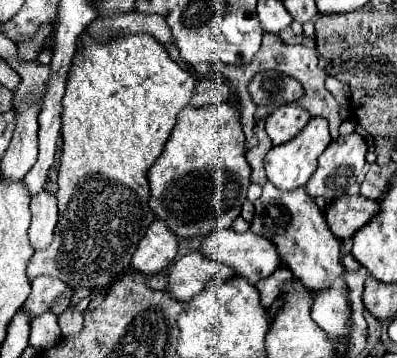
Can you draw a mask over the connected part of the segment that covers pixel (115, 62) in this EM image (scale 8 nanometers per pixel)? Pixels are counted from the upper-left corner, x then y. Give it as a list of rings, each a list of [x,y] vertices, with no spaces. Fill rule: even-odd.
[[[127,35],[127,37],[115,37],[109,41],[93,41],[87,37],[83,51],[77,55],[69,79],[67,79],[67,87],[65,87],[65,95],[63,95],[63,127],[61,127],[61,137],[63,137],[63,153],[61,153],[61,165],[59,165],[59,189],[57,189],[57,209],[59,209],[59,221],[55,225],[55,237],[53,243],[45,249],[39,251],[31,257],[29,265],[27,265],[27,275],[29,279],[37,277],[37,275],[51,275],[51,277],[59,277],[63,283],[67,283],[73,289],[109,289],[111,283],[115,283],[121,273],[127,269],[127,265],[131,263],[131,255],[137,247],[137,243],[141,241],[141,237],[145,235],[147,227],[151,225],[151,221],[155,219],[151,207],[149,207],[149,181],[147,181],[147,171],[149,167],[157,161],[157,157],[161,155],[167,137],[171,135],[175,121],[177,121],[177,113],[189,105],[189,99],[195,91],[195,79],[181,69],[165,51],[165,47],[155,41],[155,37],[151,35]]]

